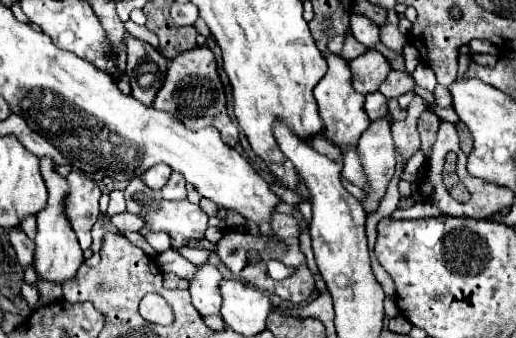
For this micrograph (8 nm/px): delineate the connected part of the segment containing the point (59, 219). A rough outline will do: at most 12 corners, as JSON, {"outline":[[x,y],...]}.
{"outline":[[40,157],[48,207],[38,213],[36,273],[64,283],[82,249],[64,213],[68,183]]}

